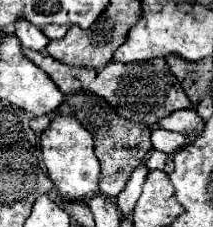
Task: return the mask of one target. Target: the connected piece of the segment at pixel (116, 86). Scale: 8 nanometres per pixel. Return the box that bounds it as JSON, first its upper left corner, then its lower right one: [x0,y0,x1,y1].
[23,49,193,127]

